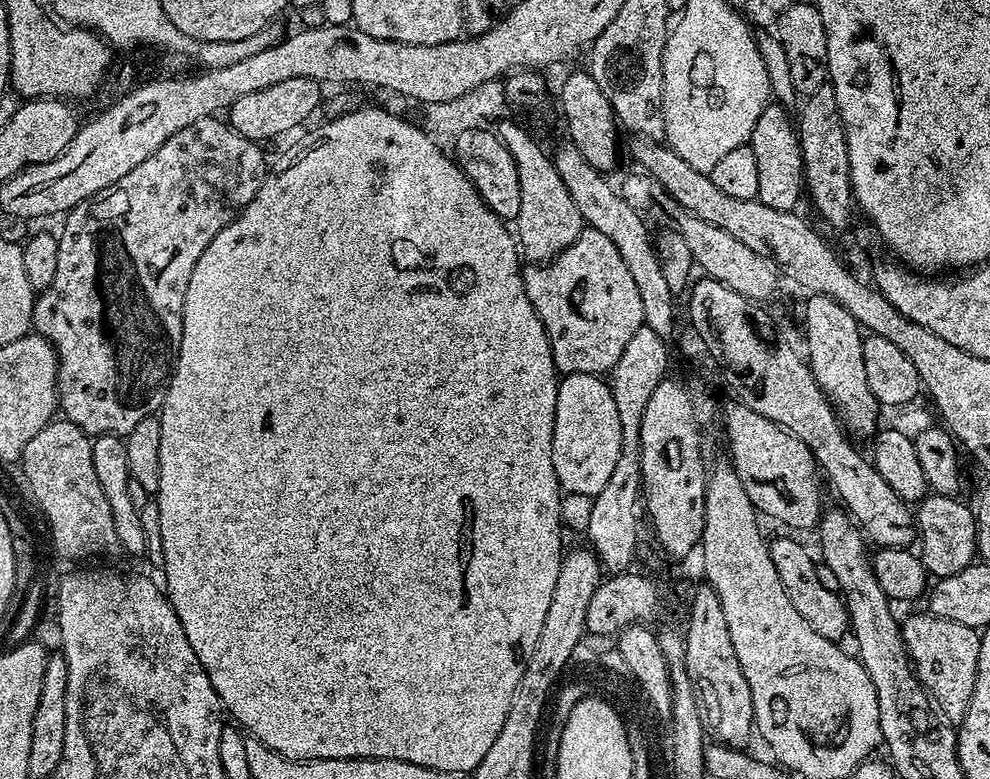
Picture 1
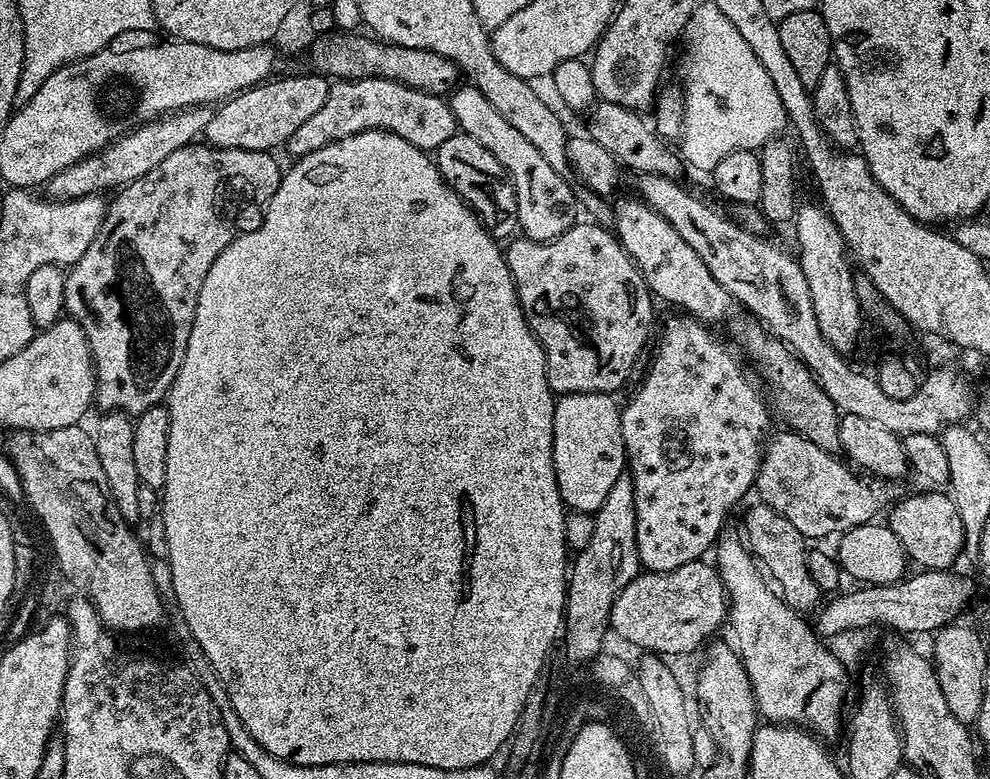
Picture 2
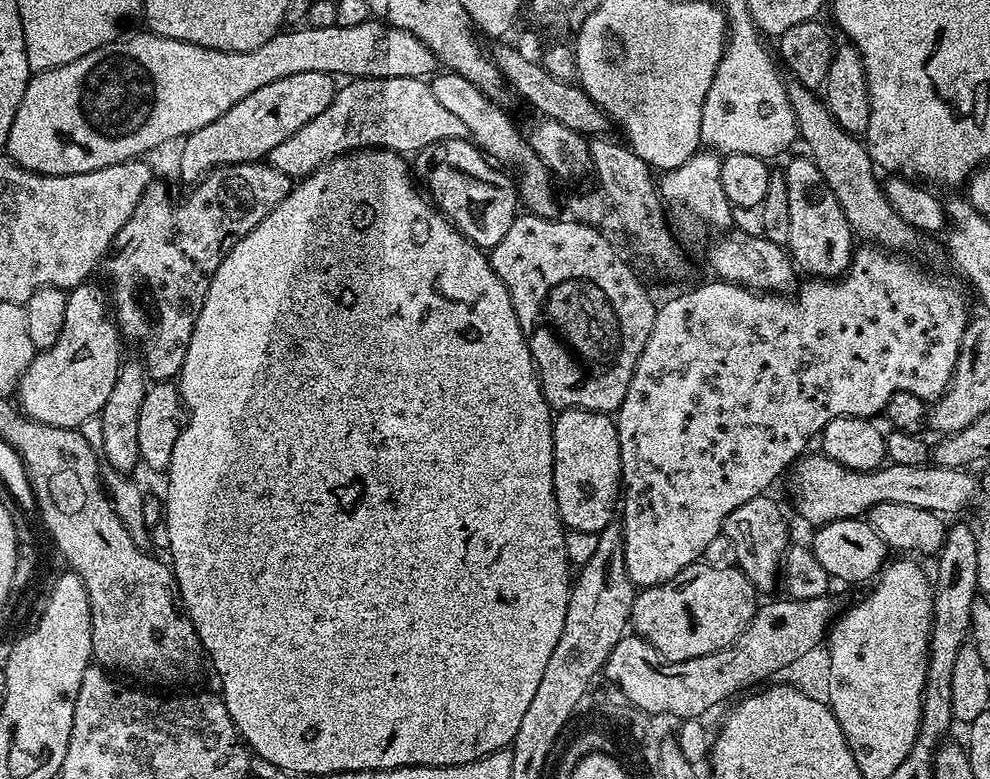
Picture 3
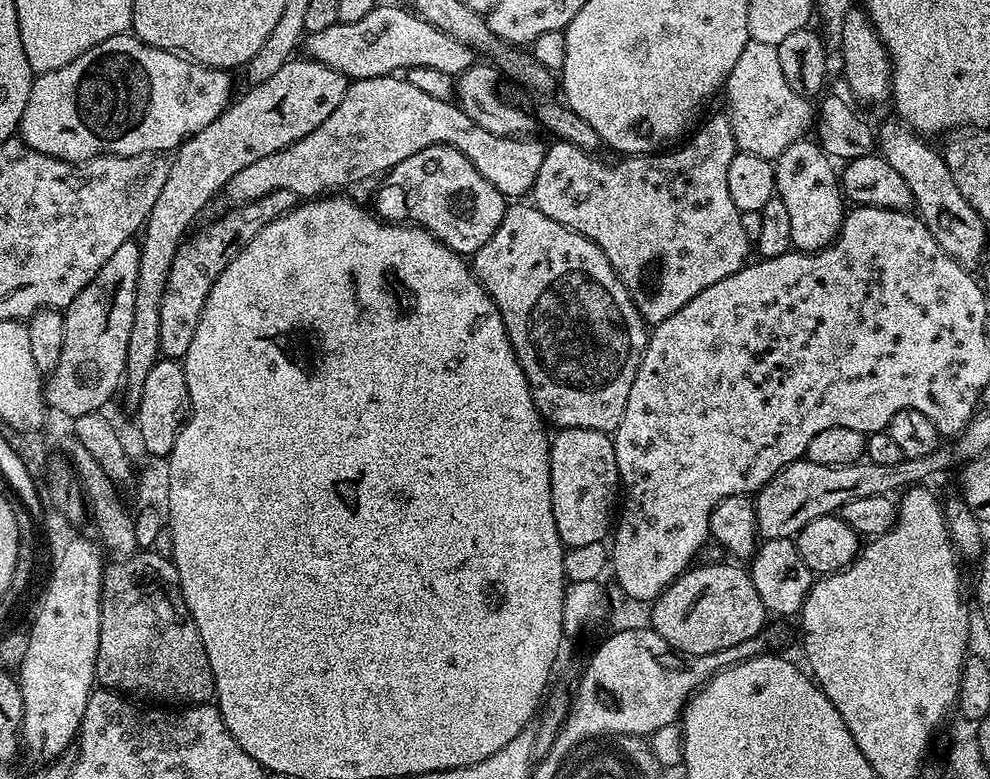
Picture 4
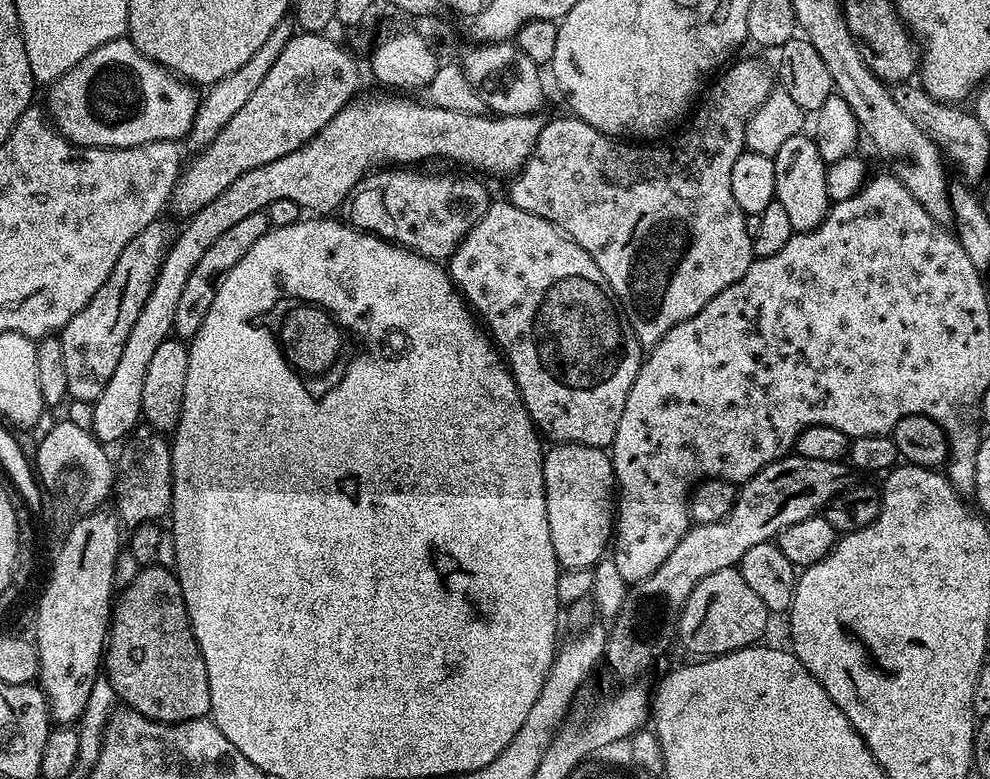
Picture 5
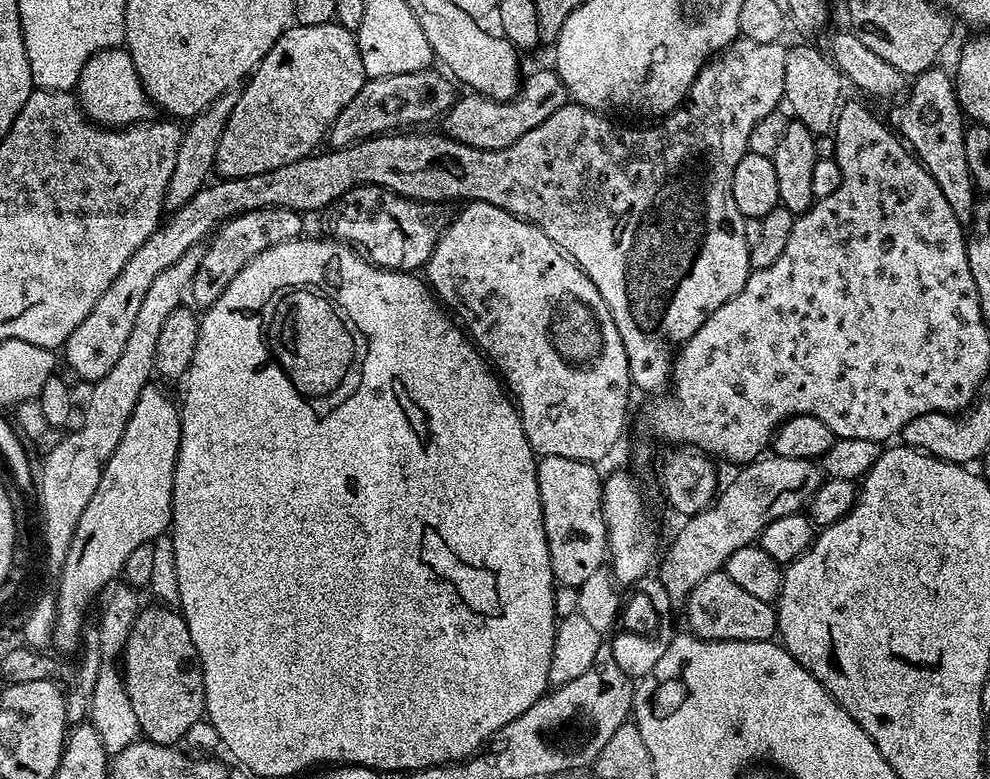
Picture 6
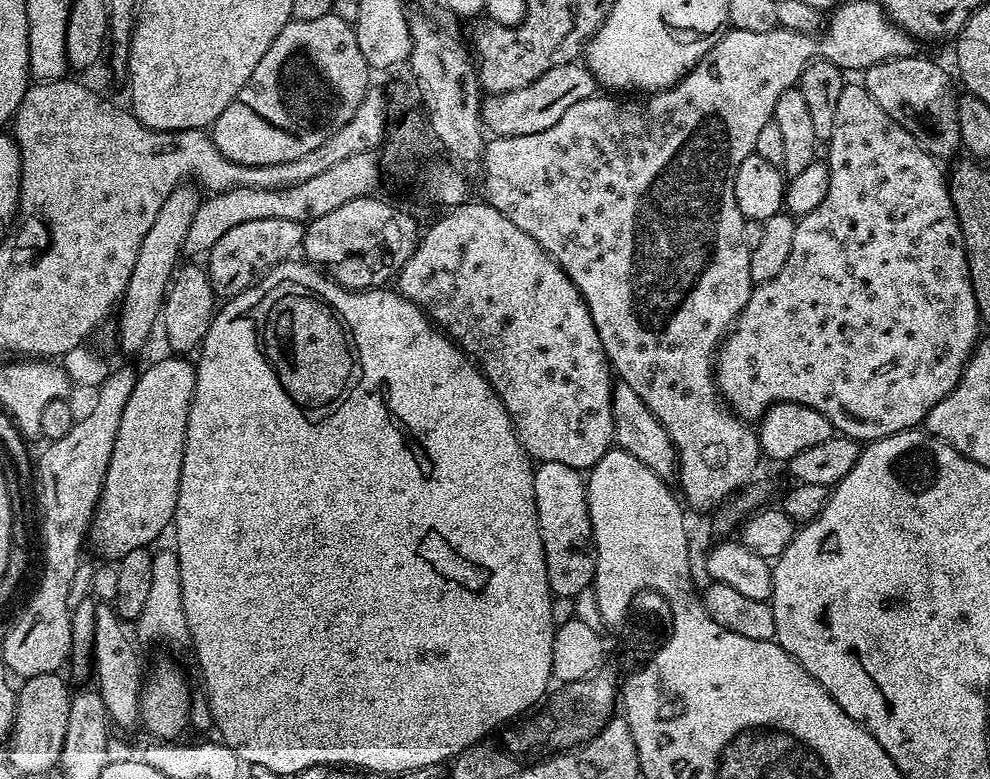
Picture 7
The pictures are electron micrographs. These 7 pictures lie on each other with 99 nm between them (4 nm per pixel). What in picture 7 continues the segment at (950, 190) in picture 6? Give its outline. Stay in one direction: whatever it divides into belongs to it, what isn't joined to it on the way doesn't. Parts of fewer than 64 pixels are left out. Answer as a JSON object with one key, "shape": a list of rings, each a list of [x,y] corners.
{"shape":[[[920,55],[896,56],[893,60],[883,60],[863,69],[862,83],[864,89],[870,94],[870,98],[874,98],[874,102],[878,102],[878,106],[882,106],[882,110],[886,110],[886,114],[890,114],[894,122],[898,122],[898,126],[906,129],[929,154],[936,157],[937,161],[945,162],[944,160],[950,159],[955,152],[961,151],[958,110],[956,109],[958,96],[957,93],[952,93],[952,84],[948,81],[943,66]]]}

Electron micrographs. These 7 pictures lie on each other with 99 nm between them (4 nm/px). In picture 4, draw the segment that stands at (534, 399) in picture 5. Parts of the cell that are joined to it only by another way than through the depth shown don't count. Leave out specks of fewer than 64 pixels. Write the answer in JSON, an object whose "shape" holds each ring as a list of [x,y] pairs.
{"shape":[[[512,202],[505,207],[504,217],[498,230],[494,230],[494,234],[490,234],[490,240],[470,257],[470,267],[472,273],[476,275],[477,282],[494,302],[494,306],[498,306],[498,314],[502,314],[506,334],[510,338],[514,354],[526,374],[530,394],[534,398],[536,409],[540,412],[541,417],[551,427],[553,424],[553,429],[556,430],[581,428],[609,434],[615,433],[622,422],[622,414],[626,414],[626,398],[630,398],[630,386],[634,386],[636,371],[640,365],[640,359],[644,357],[644,348],[648,344],[650,332],[646,327],[646,321],[642,319],[640,312],[634,306],[632,295],[628,293],[626,286],[618,278],[614,266],[610,266],[606,254],[602,254],[596,241],[578,234],[572,228],[554,222],[554,218],[546,218],[546,214],[542,214],[542,210],[538,210],[531,202]]]}

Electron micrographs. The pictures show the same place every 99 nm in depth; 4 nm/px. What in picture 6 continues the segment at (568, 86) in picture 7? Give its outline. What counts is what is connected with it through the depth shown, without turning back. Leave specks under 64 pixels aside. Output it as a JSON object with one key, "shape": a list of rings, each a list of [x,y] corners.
{"shape":[[[554,70],[536,72],[529,80],[527,77],[521,83],[520,91],[513,100],[491,100],[475,94],[464,95],[457,99],[452,109],[444,113],[443,131],[452,140],[462,142],[471,148],[486,150],[498,150],[518,142],[518,138],[522,138],[526,130],[534,130],[534,126],[542,126],[542,122],[546,122],[546,118],[550,118],[554,110],[558,110],[570,100],[566,86]]]}

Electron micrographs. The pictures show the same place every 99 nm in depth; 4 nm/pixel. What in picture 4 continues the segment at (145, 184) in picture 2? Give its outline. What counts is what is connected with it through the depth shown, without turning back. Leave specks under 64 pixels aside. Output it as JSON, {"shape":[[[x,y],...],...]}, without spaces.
{"shape":[[[274,190],[266,194],[261,200],[255,200],[253,204],[242,204],[228,210],[217,224],[201,230],[200,234],[191,240],[183,241],[182,247],[172,263],[172,272],[168,275],[168,286],[164,290],[164,297],[160,303],[160,351],[168,358],[182,358],[190,350],[190,342],[194,342],[194,334],[198,330],[198,322],[202,310],[208,301],[210,290],[216,284],[216,279],[226,270],[226,266],[238,253],[245,248],[251,240],[270,222],[274,222],[280,216],[285,216],[296,207],[298,198],[290,190]]]}

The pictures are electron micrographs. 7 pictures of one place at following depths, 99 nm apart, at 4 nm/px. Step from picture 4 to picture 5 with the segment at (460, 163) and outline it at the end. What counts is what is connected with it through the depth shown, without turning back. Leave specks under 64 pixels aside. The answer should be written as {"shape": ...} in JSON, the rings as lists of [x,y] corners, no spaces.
{"shape":[[[398,166],[395,167],[393,170],[376,170],[373,171],[371,174],[367,175],[364,177],[364,179],[359,180],[358,183],[354,186],[354,190],[352,191],[350,199],[347,201],[346,204],[346,209],[348,208],[348,216],[347,219],[350,221],[351,225],[353,228],[362,231],[362,232],[371,232],[373,236],[379,236],[381,240],[386,240],[388,241],[389,244],[398,244],[402,248],[409,248],[410,251],[412,252],[417,252],[419,256],[425,256],[428,260],[434,260],[437,262],[447,262],[450,257],[454,254],[454,250],[456,249],[457,246],[460,245],[462,242],[462,238],[466,238],[466,234],[470,234],[470,230],[476,223],[478,222],[478,218],[482,218],[482,214],[486,214],[486,210],[488,209],[489,203],[490,203],[490,195],[488,196],[488,188],[486,185],[482,184],[480,181],[475,180],[478,179],[475,175],[472,174],[464,174],[468,176],[455,176],[454,173],[448,172],[445,174],[445,176],[427,176],[426,173],[424,172],[416,172],[420,170],[413,170],[411,167],[408,166]]]}

